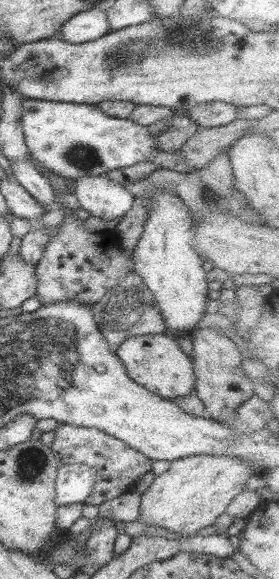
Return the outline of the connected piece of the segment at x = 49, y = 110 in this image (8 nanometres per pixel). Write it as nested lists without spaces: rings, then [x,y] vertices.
[[[22,100],[22,127],[32,157],[44,169],[76,181],[80,177],[104,175],[140,162],[150,161],[157,146],[148,126],[132,120],[108,117],[97,104]]]

